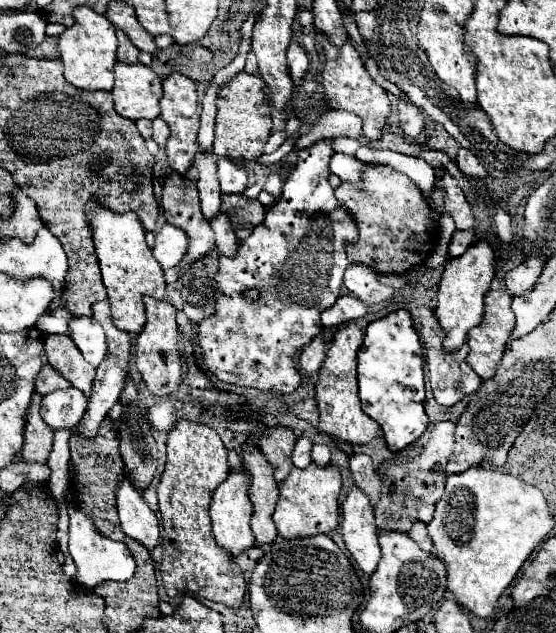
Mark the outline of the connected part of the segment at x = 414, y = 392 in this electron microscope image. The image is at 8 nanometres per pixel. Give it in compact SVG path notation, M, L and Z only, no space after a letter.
M399 309L383 319L369 323L365 331L363 351L357 354L359 397L363 411L381 425L383 437L391 451L399 451L417 441L427 427L427 415L423 409L423 363L421 339L413 327L409 311Z

